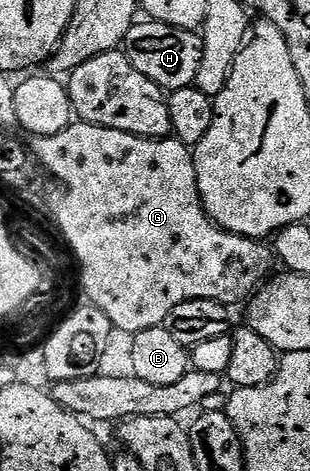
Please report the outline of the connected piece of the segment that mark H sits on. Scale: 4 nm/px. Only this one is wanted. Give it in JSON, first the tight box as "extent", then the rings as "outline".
{"extent":[124,21,202,92],"outline":[[[153,21],[135,22],[133,29],[126,35],[124,50],[130,63],[144,73],[152,82],[167,92],[191,86],[200,73],[202,61],[202,36],[198,31],[185,31],[172,25]]]}

